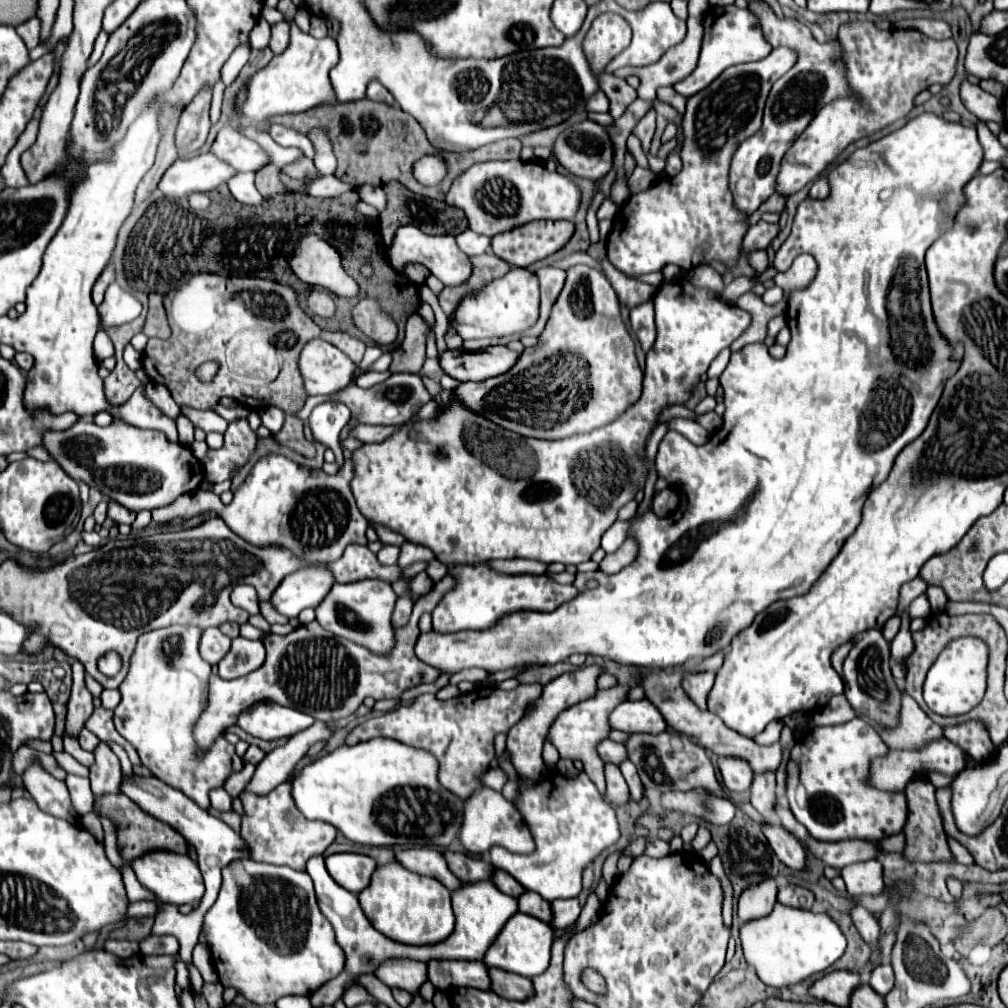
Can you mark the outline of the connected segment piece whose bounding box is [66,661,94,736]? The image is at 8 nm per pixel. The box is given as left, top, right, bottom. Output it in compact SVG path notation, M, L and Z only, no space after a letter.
M74 661L71 665L74 674L74 684L71 687L70 702L68 702L68 718L66 718L66 732L72 736L78 736L80 728L84 726L86 718L92 714L92 694L86 688L84 674L86 670L82 668L79 661Z

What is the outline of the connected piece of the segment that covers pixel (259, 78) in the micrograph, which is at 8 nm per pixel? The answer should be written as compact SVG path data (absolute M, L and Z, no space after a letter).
M293 20L290 24L290 46L284 54L274 56L270 64L262 70L258 70L246 88L246 100L240 108L240 114L236 114L238 130L254 128L258 132L270 132L270 118L276 114L290 114L290 112L304 112L318 104L334 102L334 90L330 88L328 72L338 64L338 48L336 42L326 36L322 40L312 38L310 34L304 34L298 30Z

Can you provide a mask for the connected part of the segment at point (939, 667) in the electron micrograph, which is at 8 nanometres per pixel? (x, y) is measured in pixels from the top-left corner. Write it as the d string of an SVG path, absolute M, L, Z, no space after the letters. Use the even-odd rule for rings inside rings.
M960 636L954 638L940 652L932 664L926 682L924 682L924 700L932 712L942 716L958 716L970 712L986 692L988 678L988 646L978 636Z

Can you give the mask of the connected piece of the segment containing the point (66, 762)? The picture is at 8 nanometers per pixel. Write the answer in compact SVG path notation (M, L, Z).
M54 752L54 756L56 756L56 760L58 760L58 764L68 772L68 774L78 774L78 776L88 776L88 768L86 766L82 766L80 762L76 762L70 754L66 754L66 752Z

